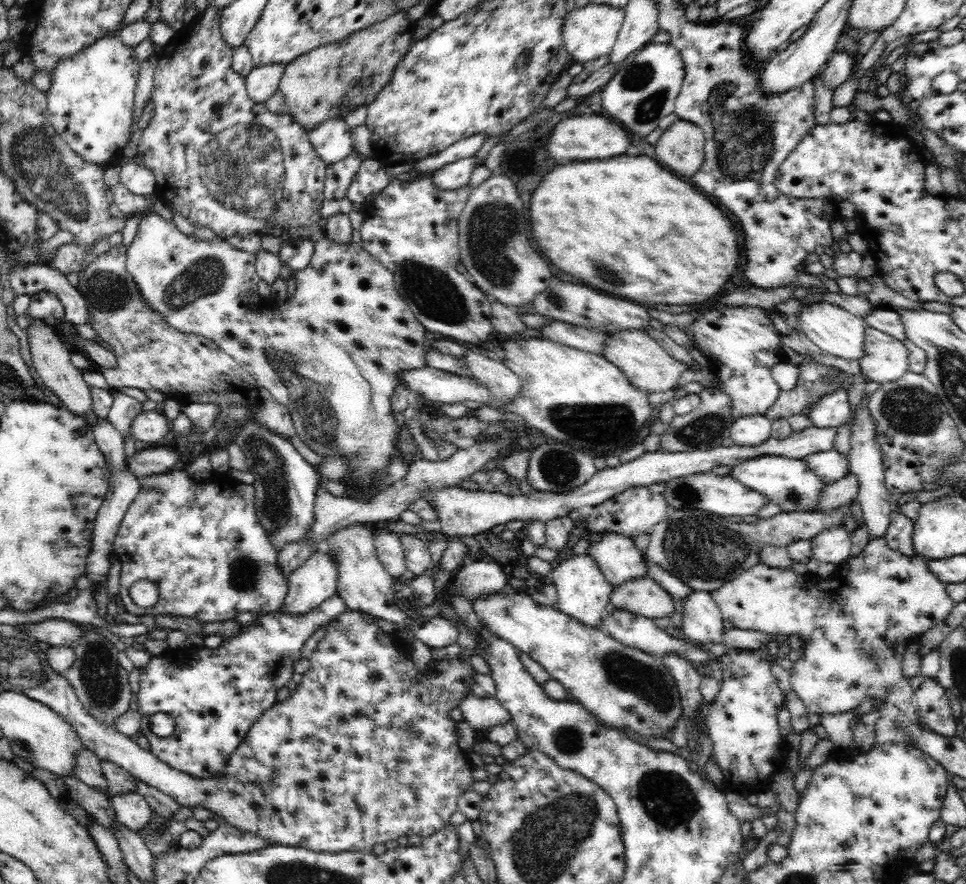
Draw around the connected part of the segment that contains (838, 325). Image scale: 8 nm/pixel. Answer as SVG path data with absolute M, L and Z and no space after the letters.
M824 300L814 303L804 302L800 313L797 314L797 320L802 334L824 352L846 360L858 360L860 356L864 356L864 338L868 329L862 318L854 316L840 305Z

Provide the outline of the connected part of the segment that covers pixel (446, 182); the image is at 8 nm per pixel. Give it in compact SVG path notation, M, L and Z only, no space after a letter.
M474 157L463 158L430 173L430 180L440 191L455 191L465 187L474 170Z

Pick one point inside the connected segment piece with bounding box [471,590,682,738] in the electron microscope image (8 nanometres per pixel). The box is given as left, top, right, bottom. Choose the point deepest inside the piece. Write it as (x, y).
(622, 686)

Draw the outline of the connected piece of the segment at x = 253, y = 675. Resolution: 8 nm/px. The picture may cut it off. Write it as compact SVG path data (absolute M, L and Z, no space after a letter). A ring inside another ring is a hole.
M336 594L306 616L258 613L254 623L239 623L236 632L222 636L218 647L203 646L192 658L186 658L184 664L178 662L174 682L170 678L168 658L151 658L141 668L137 692L140 731L149 742L150 752L158 760L190 776L214 776L244 740L258 716L276 702L276 690L291 680L292 664L301 657L300 648L308 636L346 612L344 600ZM157 712L174 718L172 736L160 738L148 730L148 718Z

